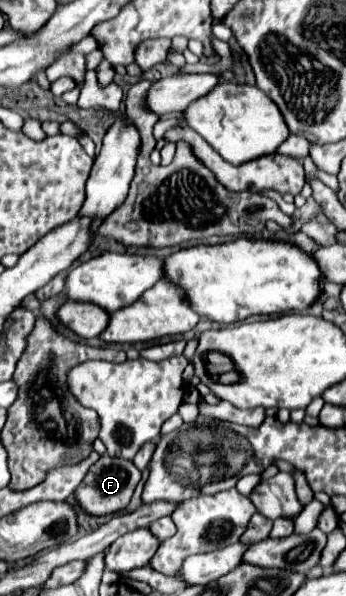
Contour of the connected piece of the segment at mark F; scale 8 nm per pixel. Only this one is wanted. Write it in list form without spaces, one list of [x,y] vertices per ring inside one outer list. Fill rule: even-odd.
[[[100,456],[100,460],[90,468],[84,482],[76,488],[76,502],[82,510],[86,510],[90,516],[104,516],[114,514],[120,510],[126,510],[132,492],[136,484],[140,482],[140,470],[134,466],[132,460],[126,458],[114,458],[114,456]]]

